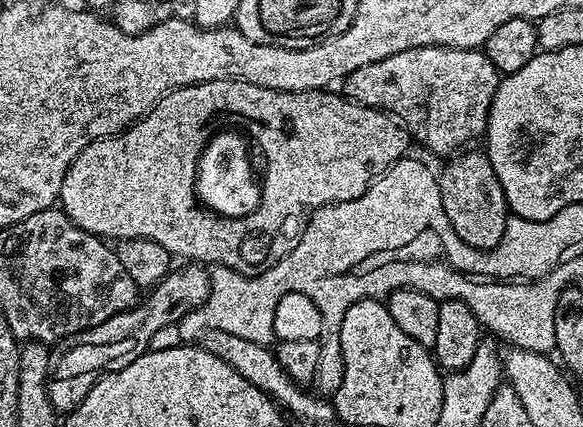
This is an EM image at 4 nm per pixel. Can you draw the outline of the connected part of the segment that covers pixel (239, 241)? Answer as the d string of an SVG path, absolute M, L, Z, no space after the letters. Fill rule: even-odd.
M214 80L204 84L190 84L184 88L174 88L173 91L162 96L153 107L135 121L131 127L123 132L118 132L115 136L105 136L101 140L93 141L69 166L65 174L65 182L61 182L58 203L63 209L63 213L71 219L72 224L76 224L81 230L91 232L95 236L101 236L111 242L128 240L129 238L149 238L171 253L172 257L178 258L183 262L194 262L204 266L214 266L224 264L227 268L232 268L235 272L240 272L243 276L254 276L263 272L267 268L272 268L293 246L298 242L299 235L303 232L303 226L310 213L316 208L323 208L326 204L340 204L361 198L365 190L373 181L384 172L408 155L407 140L409 132L406 127L396 117L379 111L378 108L370 108L364 104L359 104L355 100L348 100L346 95L340 94L335 90L320 90L318 92L282 92L281 90L269 90L265 86L253 86L253 82L241 82L240 80ZM217 129L234 129L246 134L252 141L259 143L259 148L263 151L263 160L267 163L267 173L261 176L262 196L260 204L247 217L237 217L231 219L225 216L218 216L214 212L208 211L200 204L195 195L195 168L198 166L199 156L203 148L210 142Z

